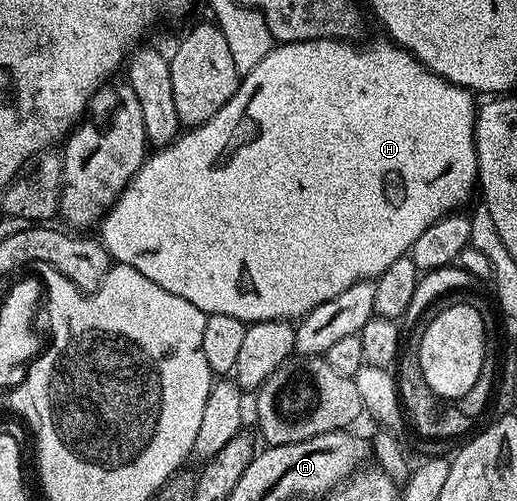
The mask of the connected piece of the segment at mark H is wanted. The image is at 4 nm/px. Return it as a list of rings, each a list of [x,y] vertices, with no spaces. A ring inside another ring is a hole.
[[[321,38],[320,40],[283,42],[275,45],[274,49],[268,52],[268,56],[264,56],[264,60],[260,60],[260,64],[256,64],[256,68],[252,68],[244,75],[239,81],[238,91],[232,96],[232,100],[228,100],[228,104],[224,104],[224,108],[220,108],[220,112],[216,112],[216,116],[212,116],[212,120],[208,120],[203,126],[190,128],[179,133],[178,137],[169,146],[155,149],[147,157],[146,163],[138,169],[134,179],[126,185],[126,191],[114,202],[114,205],[110,207],[110,213],[100,223],[100,231],[102,230],[100,241],[103,248],[110,254],[111,259],[119,266],[136,268],[136,272],[148,276],[148,280],[152,280],[152,284],[160,284],[160,288],[172,292],[172,296],[180,296],[184,300],[196,304],[196,308],[203,310],[206,315],[236,316],[236,320],[249,324],[252,322],[267,322],[268,320],[301,320],[306,315],[311,314],[320,304],[332,300],[332,296],[340,296],[340,292],[344,292],[344,288],[352,288],[352,284],[357,282],[376,280],[391,264],[396,264],[396,260],[407,257],[412,244],[416,244],[416,240],[420,240],[424,228],[436,224],[436,220],[440,220],[448,214],[455,213],[469,200],[470,193],[473,190],[475,193],[478,180],[478,157],[476,156],[476,144],[474,143],[476,101],[474,102],[475,95],[471,91],[464,89],[463,86],[457,86],[448,80],[444,80],[439,74],[432,73],[427,66],[422,65],[403,46],[398,46],[389,40],[381,41],[370,42],[367,46],[354,46],[358,44],[350,40]]]

